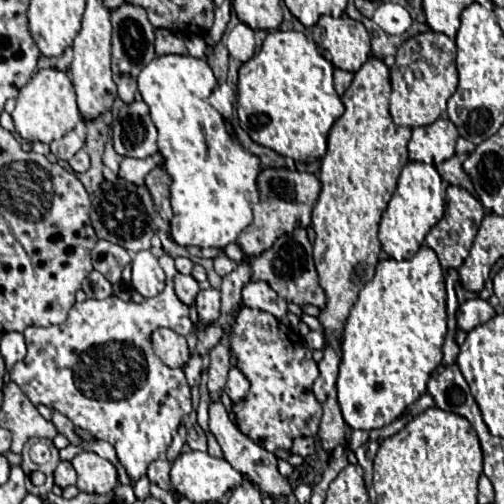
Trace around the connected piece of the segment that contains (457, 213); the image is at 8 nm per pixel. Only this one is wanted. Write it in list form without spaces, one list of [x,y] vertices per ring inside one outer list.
[[[451,185],[451,187],[447,187],[447,193],[445,193],[445,215],[427,233],[424,245],[431,247],[437,253],[437,257],[439,257],[443,267],[457,269],[467,259],[471,243],[473,243],[473,237],[475,237],[483,217],[485,217],[485,207],[481,207],[481,203],[469,191],[465,191],[463,187]]]

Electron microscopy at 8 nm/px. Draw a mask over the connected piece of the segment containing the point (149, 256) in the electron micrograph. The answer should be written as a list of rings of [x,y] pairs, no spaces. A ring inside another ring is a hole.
[[[139,251],[133,255],[131,285],[143,297],[155,297],[165,289],[165,273],[151,251]]]

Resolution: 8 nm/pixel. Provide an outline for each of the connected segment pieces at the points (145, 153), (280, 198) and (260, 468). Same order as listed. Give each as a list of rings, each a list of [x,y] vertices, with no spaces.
[[[143,100],[123,105],[111,129],[113,145],[119,155],[145,159],[157,153],[157,129],[149,117],[149,107]]]
[[[271,167],[259,173],[257,187],[261,197],[257,207],[253,207],[253,225],[241,231],[237,239],[243,253],[249,257],[269,249],[279,235],[291,233],[295,227],[307,227],[311,223],[313,205],[317,203],[317,197],[321,193],[321,183],[315,175],[289,171],[289,169],[271,169]]]
[[[211,403],[209,405],[209,429],[211,433],[217,437],[221,449],[223,449],[223,457],[243,475],[247,475],[263,493],[271,495],[271,497],[279,497],[279,495],[289,495],[291,487],[287,483],[287,479],[277,471],[277,457],[269,451],[265,451],[261,445],[253,443],[249,437],[245,437],[227,417],[223,403]]]

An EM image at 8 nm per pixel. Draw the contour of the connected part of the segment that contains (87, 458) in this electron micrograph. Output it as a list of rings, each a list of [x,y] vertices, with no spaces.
[[[81,451],[71,463],[77,471],[77,489],[83,493],[107,495],[119,485],[115,465],[95,453]]]

